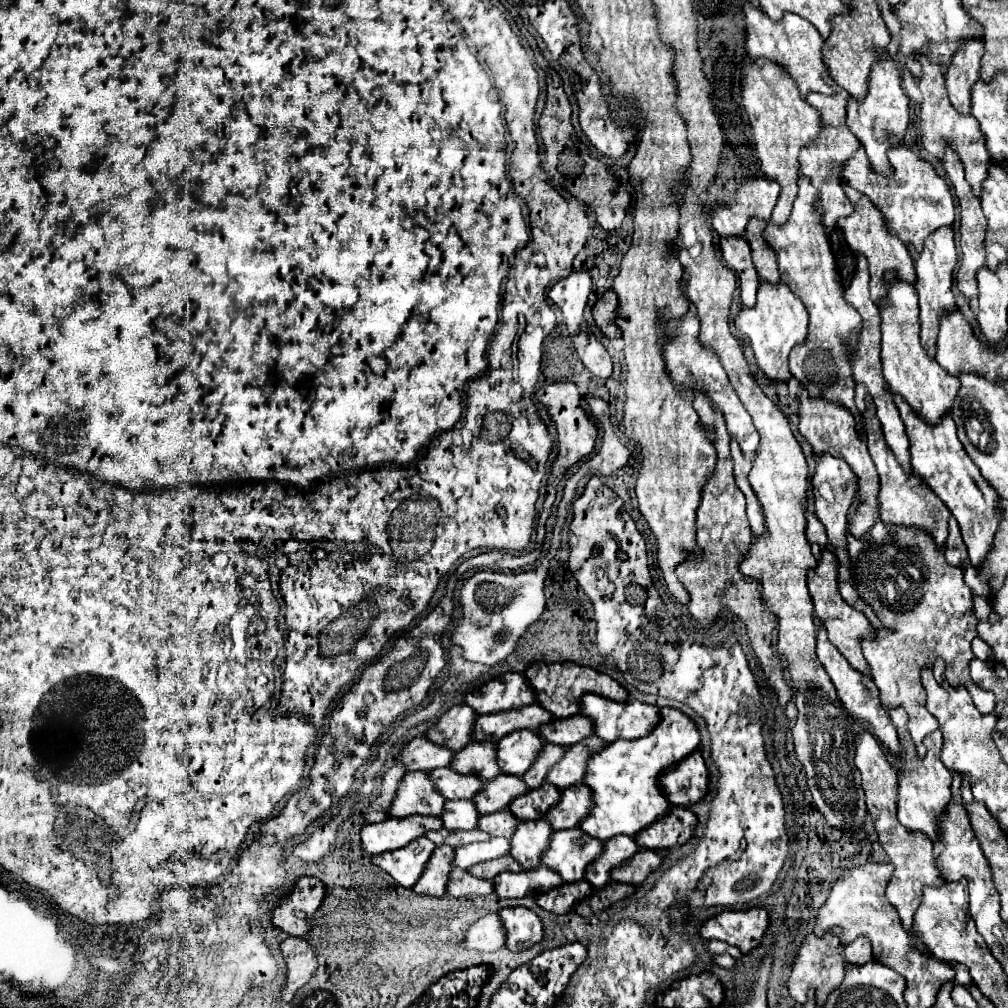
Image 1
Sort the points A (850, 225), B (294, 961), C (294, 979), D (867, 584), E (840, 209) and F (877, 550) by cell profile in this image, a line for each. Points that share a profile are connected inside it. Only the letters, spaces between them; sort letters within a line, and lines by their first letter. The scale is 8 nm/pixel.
A
B C
D F
E

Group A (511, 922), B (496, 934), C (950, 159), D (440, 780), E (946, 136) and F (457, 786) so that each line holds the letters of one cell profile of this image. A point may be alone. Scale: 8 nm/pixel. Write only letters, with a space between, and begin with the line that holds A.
A
B
C
D F
E

